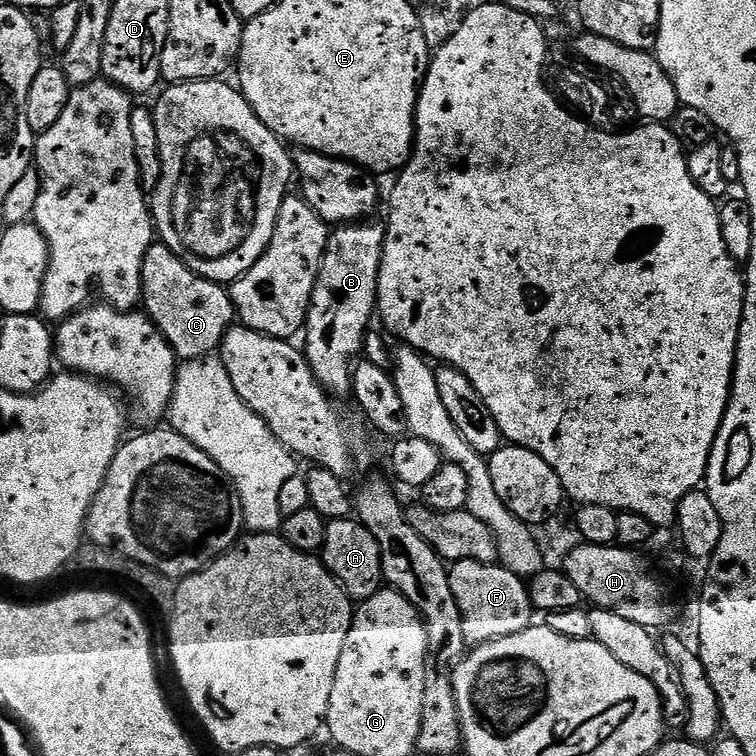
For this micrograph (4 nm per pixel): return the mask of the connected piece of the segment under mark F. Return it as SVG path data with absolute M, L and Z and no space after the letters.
M458 560L449 567L450 590L454 593L454 602L458 602L458 610L462 618L462 638L465 645L485 644L498 638L506 638L510 634L518 634L533 623L534 609L528 597L528 588L521 577L515 576L499 564L483 564L473 560Z

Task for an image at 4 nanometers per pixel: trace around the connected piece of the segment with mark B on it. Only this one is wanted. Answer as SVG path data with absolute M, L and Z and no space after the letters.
M347 222L329 231L324 257L320 259L320 269L308 303L308 317L304 319L302 351L314 378L329 394L351 393L353 362L365 351L365 335L370 328L368 323L374 320L376 312L376 287L384 249L385 225L368 223L372 222Z

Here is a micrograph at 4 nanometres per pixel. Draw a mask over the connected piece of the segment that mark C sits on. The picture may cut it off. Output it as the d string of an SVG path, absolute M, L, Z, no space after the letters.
M154 242L146 250L140 286L143 311L181 361L215 353L221 337L233 327L234 309L229 289L190 270L162 242Z

